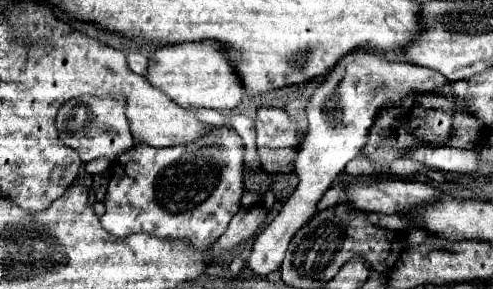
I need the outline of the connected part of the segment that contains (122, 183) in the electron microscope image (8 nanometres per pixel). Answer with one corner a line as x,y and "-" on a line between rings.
216,127
212,131
216,145
206,145
206,139
178,147
148,147
136,145
112,165
112,179
108,183
108,193
104,199
106,213
100,217
102,227
114,237
128,237
132,233
152,233
162,239
182,239
190,241
198,249
208,249
228,227
230,219
240,209
242,197
242,163
244,147
242,137
234,129

